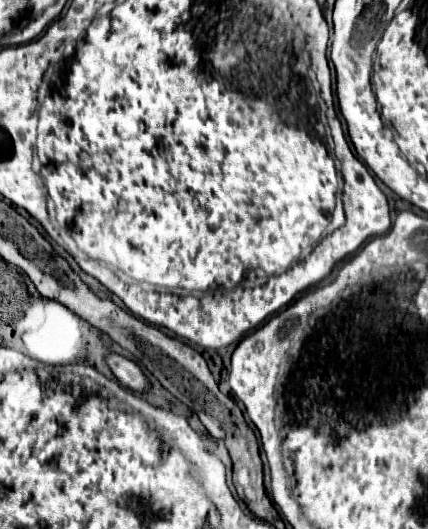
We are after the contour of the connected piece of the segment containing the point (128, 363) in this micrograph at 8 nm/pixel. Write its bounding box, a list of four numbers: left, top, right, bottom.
[106,354,150,392]

